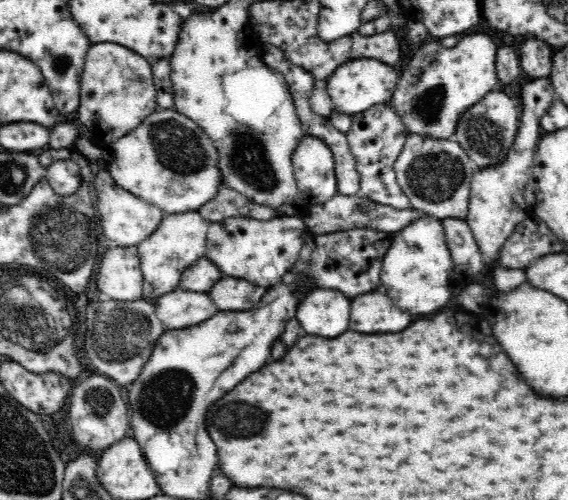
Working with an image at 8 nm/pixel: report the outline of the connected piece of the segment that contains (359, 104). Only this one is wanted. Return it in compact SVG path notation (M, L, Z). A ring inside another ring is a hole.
M362 58L343 63L323 86L330 94L335 111L351 116L362 113L373 105L389 103L399 79L398 71L394 67L375 59Z

